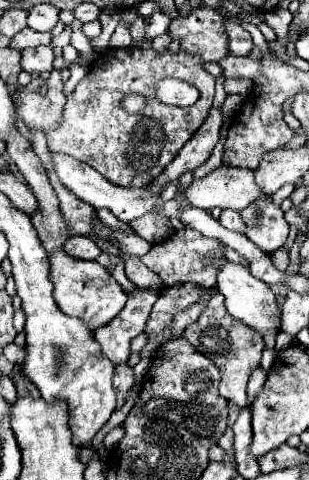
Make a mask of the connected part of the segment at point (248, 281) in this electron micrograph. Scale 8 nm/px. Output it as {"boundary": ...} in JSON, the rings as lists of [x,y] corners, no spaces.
{"boundary":[[[223,257],[221,265],[219,265],[219,273],[217,273],[217,291],[225,295],[225,307],[227,307],[227,311],[235,319],[239,319],[245,325],[253,327],[261,335],[265,335],[269,331],[279,331],[279,327],[281,327],[281,315],[277,313],[275,293],[271,291],[269,285],[261,283],[259,279],[255,279],[245,265],[233,263],[233,261],[229,261],[229,259]]]}

